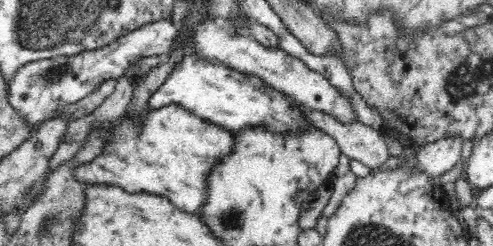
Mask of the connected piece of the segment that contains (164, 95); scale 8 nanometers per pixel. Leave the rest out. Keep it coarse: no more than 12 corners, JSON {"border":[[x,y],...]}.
{"border":[[195,52],[147,111],[176,103],[230,132],[313,126],[297,102]]}

